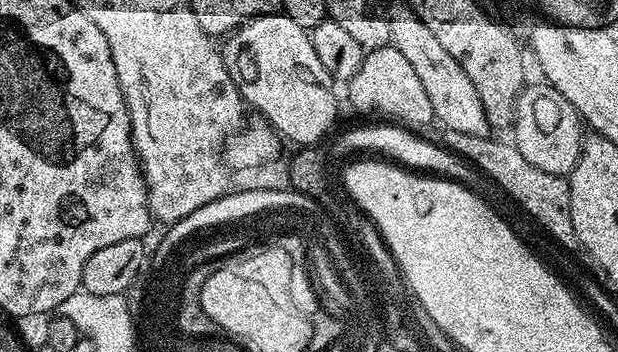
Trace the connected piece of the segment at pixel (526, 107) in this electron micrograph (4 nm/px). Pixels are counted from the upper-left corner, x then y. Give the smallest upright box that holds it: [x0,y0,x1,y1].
[513,81,585,177]

